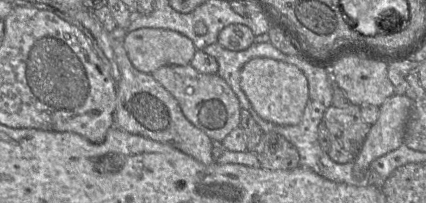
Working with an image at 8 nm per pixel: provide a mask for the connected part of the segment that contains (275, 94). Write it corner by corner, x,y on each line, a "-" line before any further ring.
253,58
241,69
240,86
262,119
277,125
297,125
301,121
309,87
307,78
295,65
272,58

